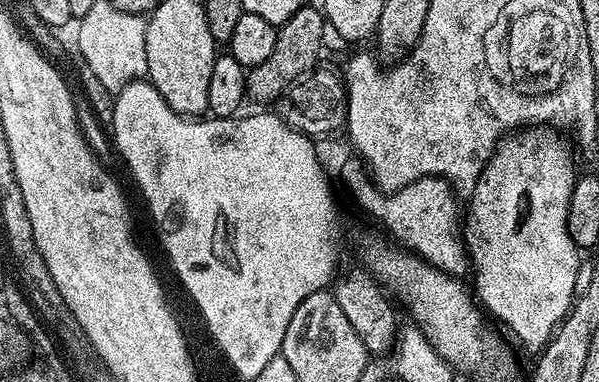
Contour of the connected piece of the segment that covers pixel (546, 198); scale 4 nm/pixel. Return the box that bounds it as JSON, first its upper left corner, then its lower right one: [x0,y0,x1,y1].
[465,137,581,353]

